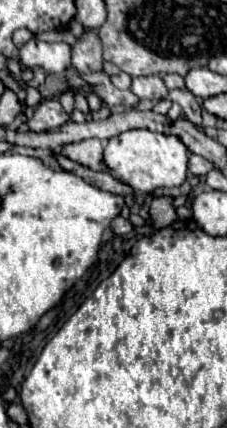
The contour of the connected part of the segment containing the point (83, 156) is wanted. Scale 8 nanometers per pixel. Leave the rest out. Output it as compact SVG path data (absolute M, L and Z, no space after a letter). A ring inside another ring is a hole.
M97 138L83 140L77 144L67 144L61 148L61 154L91 168L91 170L103 170L107 172L107 166L103 164L103 144ZM105 166L105 168L103 168Z

